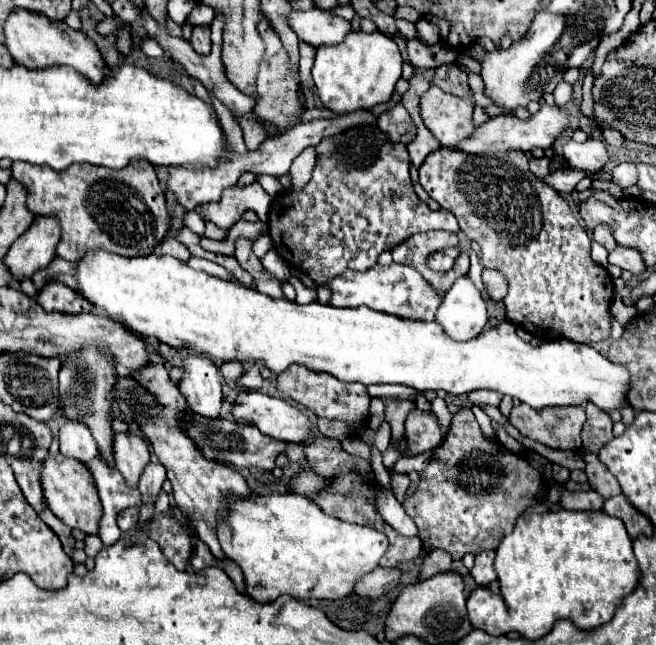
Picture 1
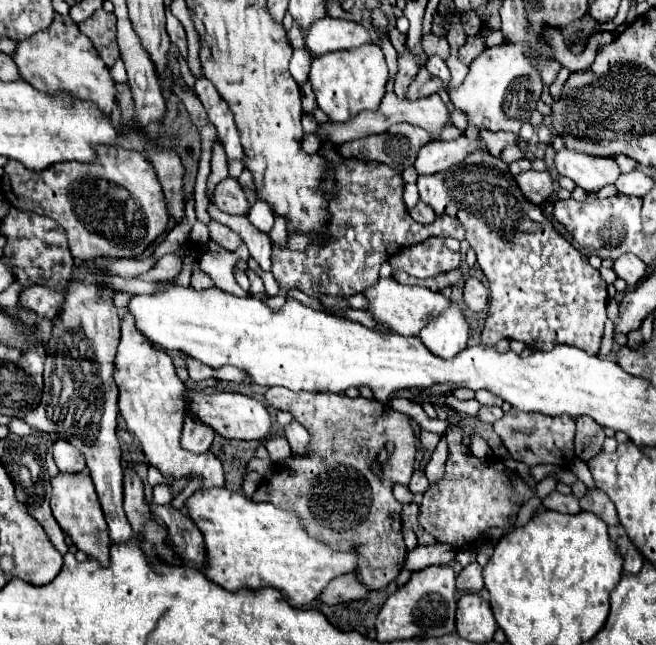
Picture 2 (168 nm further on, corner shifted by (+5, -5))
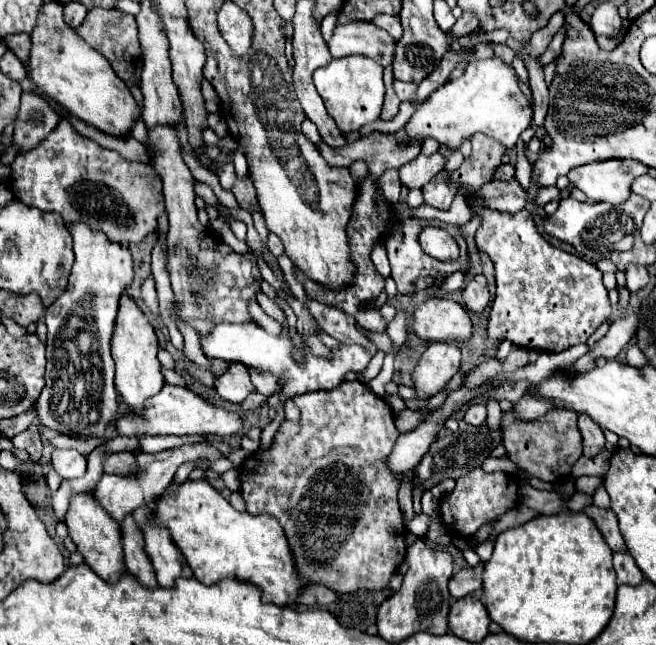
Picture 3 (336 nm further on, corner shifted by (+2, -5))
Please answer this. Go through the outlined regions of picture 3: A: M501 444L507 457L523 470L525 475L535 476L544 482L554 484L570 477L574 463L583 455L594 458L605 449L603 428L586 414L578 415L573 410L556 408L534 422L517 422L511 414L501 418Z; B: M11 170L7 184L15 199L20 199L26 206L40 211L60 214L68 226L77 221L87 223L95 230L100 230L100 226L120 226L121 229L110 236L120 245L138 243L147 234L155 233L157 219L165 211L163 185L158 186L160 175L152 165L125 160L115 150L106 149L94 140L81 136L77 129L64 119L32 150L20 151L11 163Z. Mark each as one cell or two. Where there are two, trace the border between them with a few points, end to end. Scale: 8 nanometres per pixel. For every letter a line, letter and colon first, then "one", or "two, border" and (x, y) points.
A: two, border (579, 415), (576, 425), (582, 439), (583, 454)
B: one

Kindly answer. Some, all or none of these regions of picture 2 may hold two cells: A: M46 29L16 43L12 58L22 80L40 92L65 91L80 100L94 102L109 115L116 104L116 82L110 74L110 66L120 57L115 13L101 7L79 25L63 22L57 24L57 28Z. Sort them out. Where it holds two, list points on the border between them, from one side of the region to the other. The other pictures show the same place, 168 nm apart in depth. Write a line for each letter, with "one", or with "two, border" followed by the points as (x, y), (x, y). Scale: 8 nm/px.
A: two, border (78, 25), (78, 29), (90, 41), (100, 59), (109, 67)

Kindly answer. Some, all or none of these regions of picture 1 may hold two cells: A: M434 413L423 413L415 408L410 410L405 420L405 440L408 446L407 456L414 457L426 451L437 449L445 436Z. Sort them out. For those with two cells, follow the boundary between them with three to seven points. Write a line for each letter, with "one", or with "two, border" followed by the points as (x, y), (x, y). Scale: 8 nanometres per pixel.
A: one

